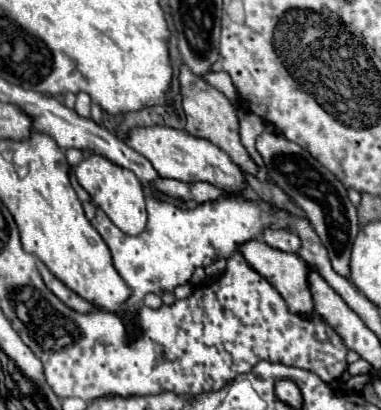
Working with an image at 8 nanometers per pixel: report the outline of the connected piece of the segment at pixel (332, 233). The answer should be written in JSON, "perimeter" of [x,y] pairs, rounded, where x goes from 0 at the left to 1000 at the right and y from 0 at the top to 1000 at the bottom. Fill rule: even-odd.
{"perimeter":[[[682,327],[672,337],[672,366],[693,385],[698,415],[714,439],[803,517],[819,556],[840,576],[845,595],[861,605],[877,659],[913,678],[919,610],[929,580],[940,576],[940,522],[898,444],[866,415],[835,400],[835,390],[824,390],[798,361],[751,341],[740,327]]]}

